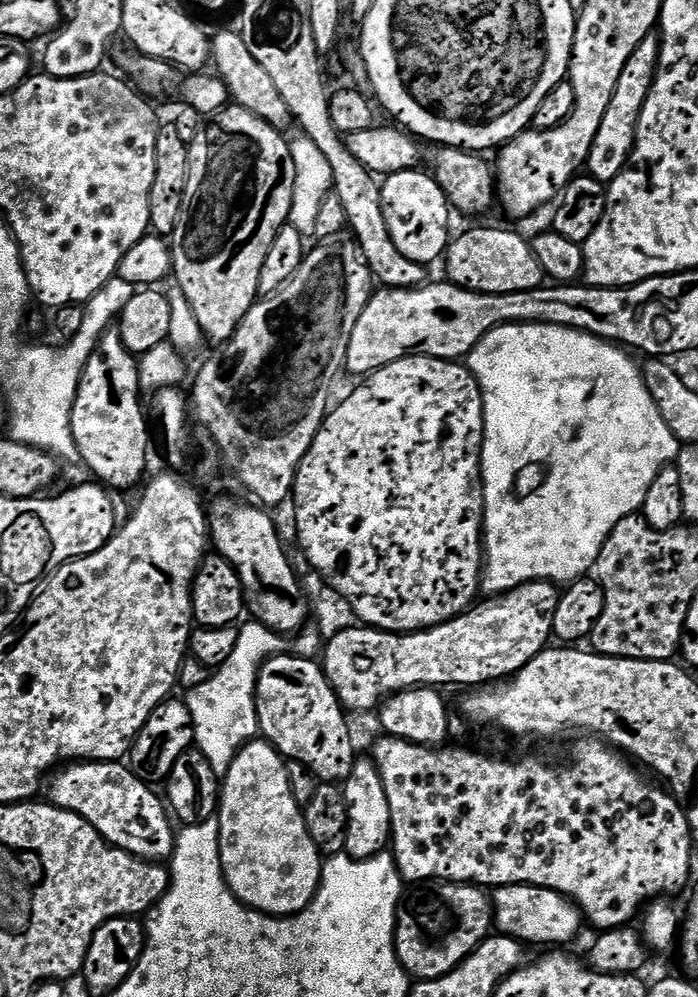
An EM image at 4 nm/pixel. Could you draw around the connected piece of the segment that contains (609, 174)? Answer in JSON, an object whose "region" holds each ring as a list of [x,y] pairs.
{"region":[[[653,34],[638,42],[638,50],[630,54],[630,59],[618,77],[618,86],[614,86],[614,98],[610,98],[610,106],[602,118],[602,126],[598,126],[598,135],[594,138],[594,146],[590,146],[586,165],[587,175],[593,176],[605,186],[618,178],[618,174],[622,174],[628,159],[632,157],[642,106],[646,106],[646,98],[650,98],[650,90],[656,81],[656,67],[659,65],[660,37]]]}

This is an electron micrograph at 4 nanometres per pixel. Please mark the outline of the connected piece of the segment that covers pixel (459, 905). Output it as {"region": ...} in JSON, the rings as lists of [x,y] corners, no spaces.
{"region":[[[437,883],[435,886],[412,886],[400,897],[396,915],[396,953],[409,977],[417,981],[433,980],[450,974],[493,931],[492,902],[483,887],[474,884]]]}

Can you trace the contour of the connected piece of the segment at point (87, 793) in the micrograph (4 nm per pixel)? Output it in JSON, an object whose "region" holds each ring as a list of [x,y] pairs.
{"region":[[[72,762],[60,771],[46,784],[47,799],[56,807],[84,816],[104,840],[115,848],[134,854],[139,860],[164,862],[171,857],[176,847],[173,817],[165,801],[161,797],[159,800],[152,793],[155,791],[139,780],[127,763]]]}

